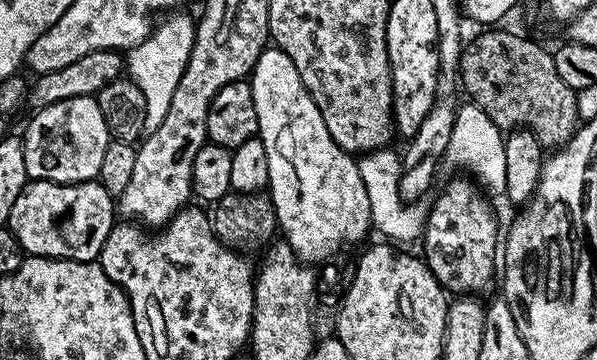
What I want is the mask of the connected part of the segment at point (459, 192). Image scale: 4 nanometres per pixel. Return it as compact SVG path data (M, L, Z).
M470 179L467 180L449 181L443 193L429 204L421 237L422 255L427 267L440 286L451 294L483 294L479 292L490 286L495 272L497 276L501 228L499 232L495 225L495 216L491 213L492 201Z

